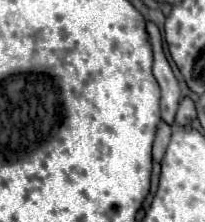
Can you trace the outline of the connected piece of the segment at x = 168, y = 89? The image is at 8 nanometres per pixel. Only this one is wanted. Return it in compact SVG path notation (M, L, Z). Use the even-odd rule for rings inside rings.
M148 22L148 34L152 40L152 48L154 48L154 76L162 88L162 120L174 126L174 116L176 116L176 108L180 102L180 86L164 56L160 32L152 22Z

